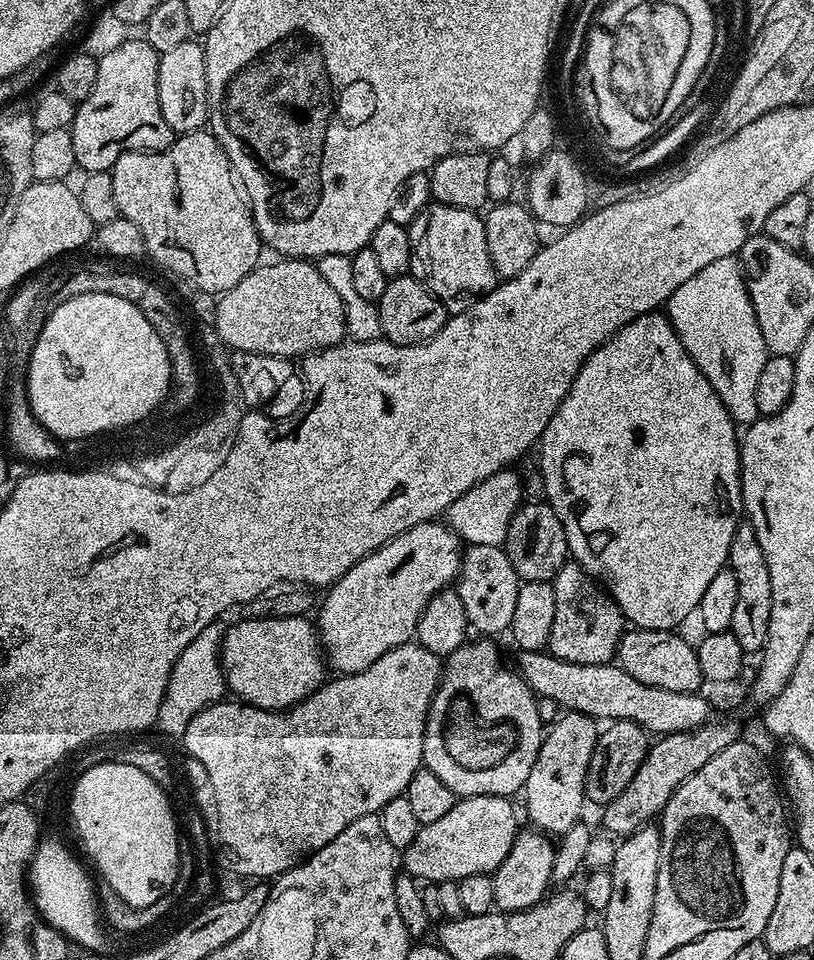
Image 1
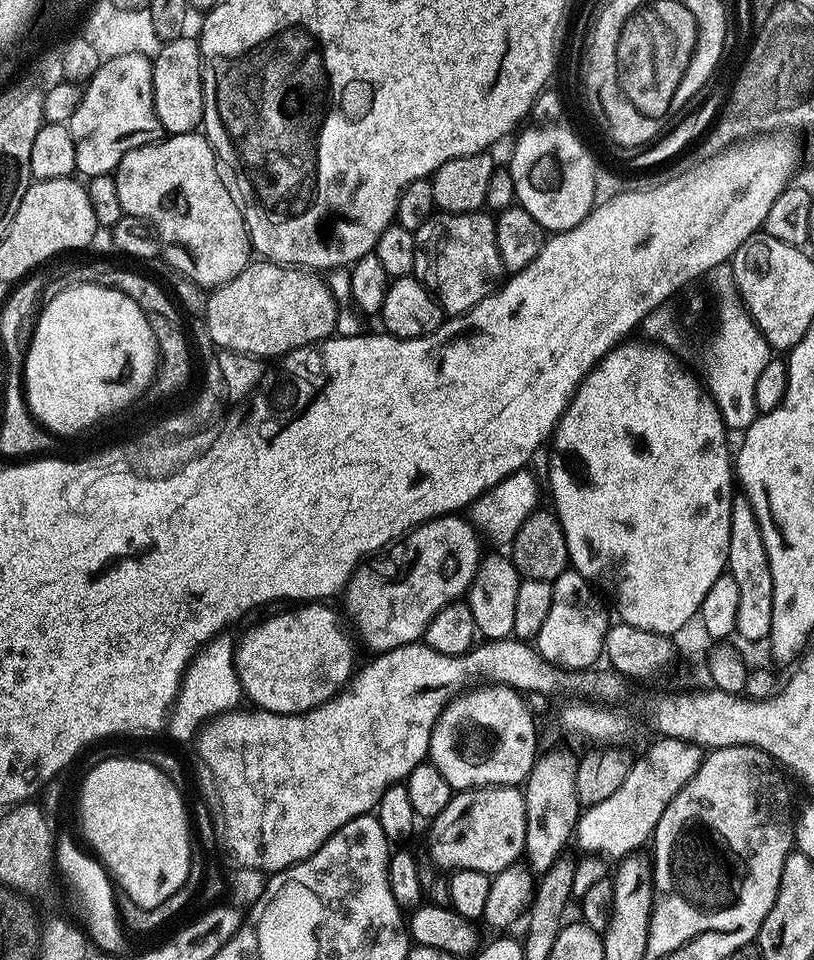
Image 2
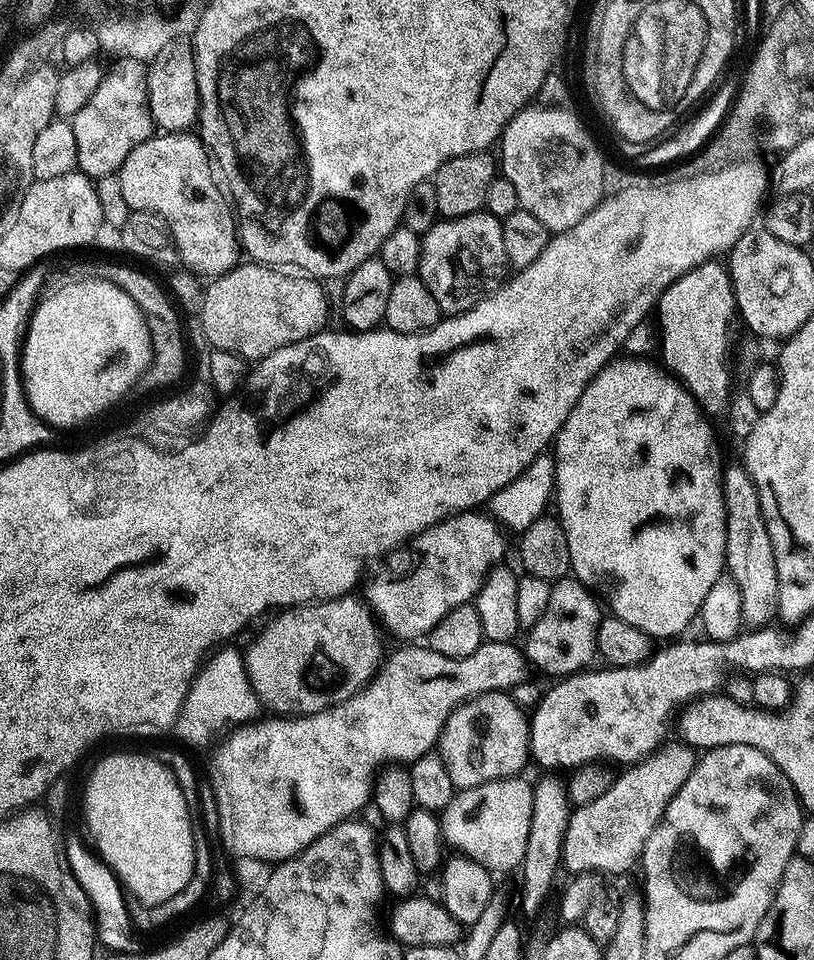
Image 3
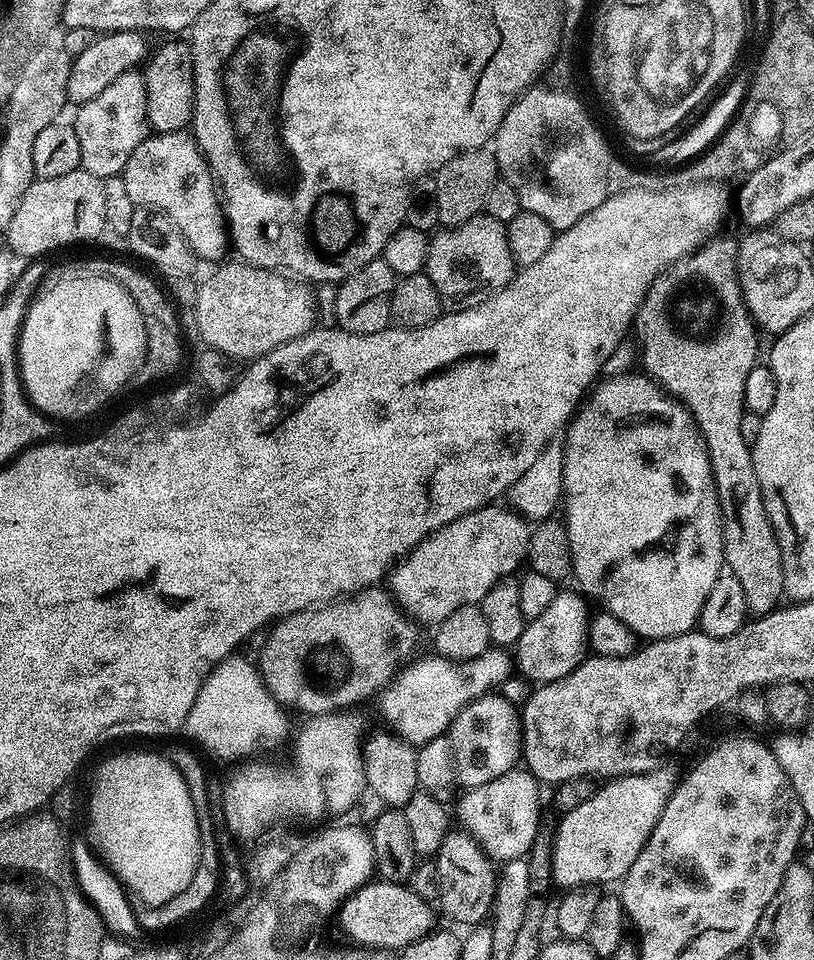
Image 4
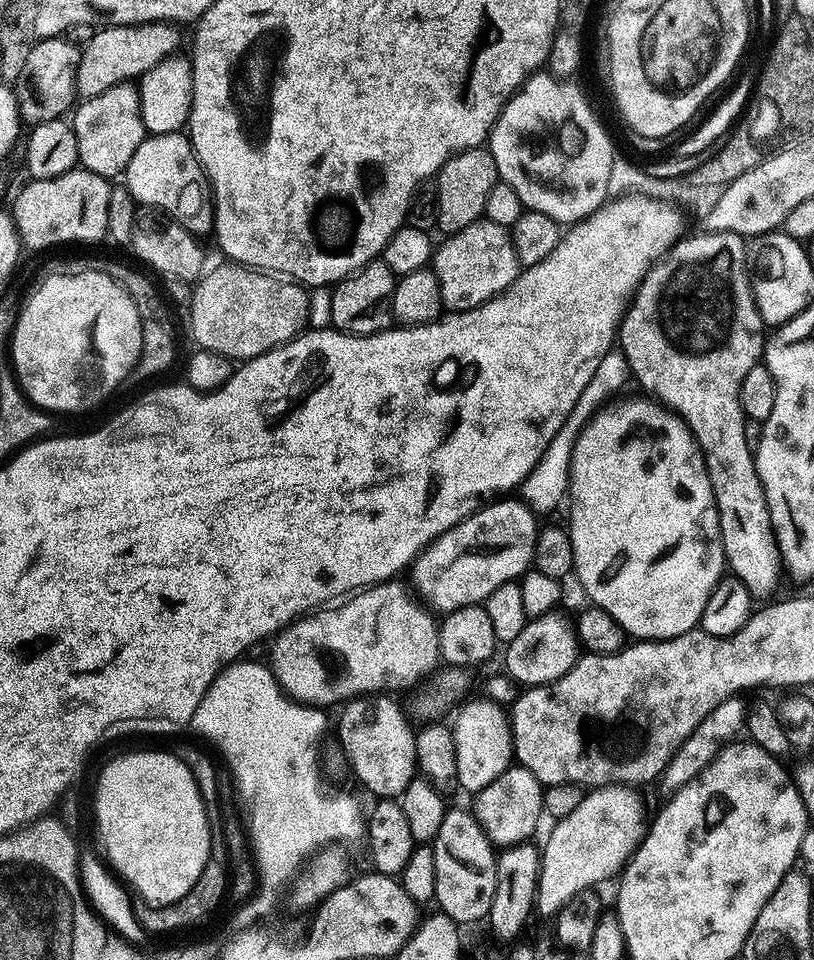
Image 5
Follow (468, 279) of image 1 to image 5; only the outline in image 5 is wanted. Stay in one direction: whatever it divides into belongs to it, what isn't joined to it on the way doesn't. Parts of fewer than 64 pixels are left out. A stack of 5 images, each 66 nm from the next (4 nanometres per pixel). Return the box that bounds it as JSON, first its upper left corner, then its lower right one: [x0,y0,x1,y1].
[430,218,522,313]

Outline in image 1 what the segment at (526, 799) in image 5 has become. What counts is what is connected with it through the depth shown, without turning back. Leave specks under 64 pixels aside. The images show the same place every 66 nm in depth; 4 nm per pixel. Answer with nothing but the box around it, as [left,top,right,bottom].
[402,796,518,886]

